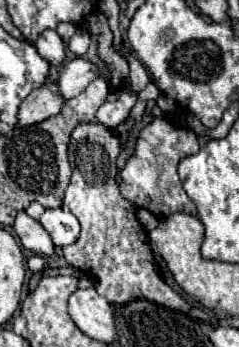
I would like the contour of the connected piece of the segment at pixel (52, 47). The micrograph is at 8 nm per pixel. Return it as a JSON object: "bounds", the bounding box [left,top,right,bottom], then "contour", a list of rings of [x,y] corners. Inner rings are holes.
{"bounds":[35,30,65,66],"contour":[[[45,30],[45,34],[37,38],[35,48],[41,54],[41,58],[45,58],[53,66],[59,66],[65,60],[65,44],[55,30]]]}

